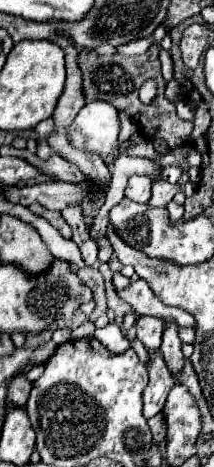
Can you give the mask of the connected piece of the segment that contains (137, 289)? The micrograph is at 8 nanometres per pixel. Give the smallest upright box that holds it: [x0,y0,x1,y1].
[117,279,195,327]

